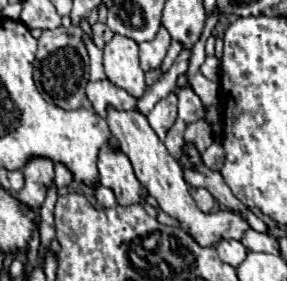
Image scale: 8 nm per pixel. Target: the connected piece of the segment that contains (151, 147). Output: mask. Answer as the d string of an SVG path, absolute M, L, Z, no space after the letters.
M108 108L108 118L106 118L110 132L116 136L116 140L120 142L120 150L128 156L128 160L134 166L136 178L142 182L142 186L148 190L150 196L154 196L158 200L158 206L162 212L166 212L168 216L176 218L180 222L180 226L200 244L200 246L210 246L216 248L218 240L222 238L234 238L240 240L242 234L250 228L248 222L232 212L232 210L218 210L218 212L202 212L192 196L190 196L190 186L184 180L184 172L182 166L168 154L166 146L160 142L160 138L156 136L156 132L150 128L148 118L136 110L130 112L118 112L114 108Z

